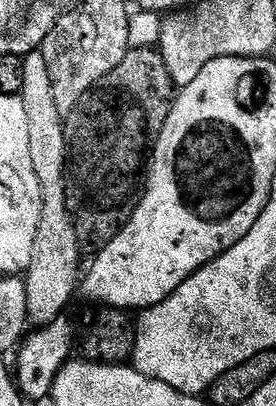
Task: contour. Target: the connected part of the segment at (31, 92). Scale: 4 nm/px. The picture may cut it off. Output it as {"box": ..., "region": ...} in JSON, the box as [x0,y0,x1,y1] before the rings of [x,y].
{"box":[18,51,82,327],"region":[[[37,51],[28,54],[24,58],[24,82],[22,83],[22,91],[18,94],[24,100],[26,107],[26,123],[30,130],[30,160],[34,162],[34,175],[38,175],[38,183],[42,191],[42,219],[38,223],[38,235],[34,239],[34,255],[30,267],[26,270],[26,284],[28,287],[28,319],[33,326],[47,327],[54,321],[61,320],[65,316],[64,308],[72,301],[72,296],[78,293],[78,286],[82,281],[82,269],[80,273],[80,253],[82,254],[82,246],[78,235],[76,234],[76,223],[72,219],[72,214],[68,212],[68,200],[66,199],[66,179],[65,172],[68,167],[68,144],[66,143],[66,135],[64,134],[64,123],[66,120],[65,114],[58,111],[58,103],[54,103],[54,83],[50,83],[50,71],[46,71],[46,59],[43,52]]]}

